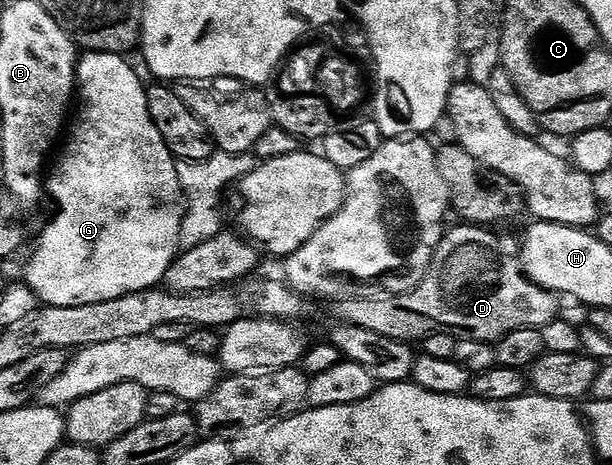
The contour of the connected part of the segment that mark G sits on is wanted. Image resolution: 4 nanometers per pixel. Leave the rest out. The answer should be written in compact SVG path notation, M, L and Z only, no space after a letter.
M83 52L78 59L78 79L76 82L76 112L68 125L68 132L61 142L62 154L58 162L49 170L44 181L44 189L48 201L54 204L54 218L46 225L46 230L39 235L34 245L31 266L28 267L25 282L31 291L45 304L52 307L80 307L88 303L100 303L108 299L120 299L129 293L139 293L145 289L161 286L166 279L168 267L177 259L180 252L180 235L182 234L182 218L184 216L184 198L180 179L178 178L178 161L169 147L164 143L160 131L156 131L156 123L152 123L152 115L148 115L147 86L142 85L138 73L129 65L125 56L117 53Z

